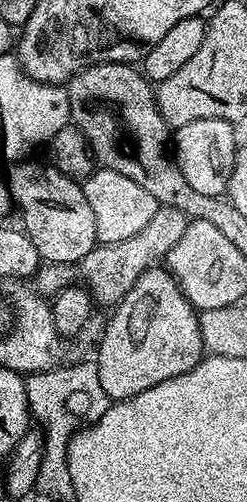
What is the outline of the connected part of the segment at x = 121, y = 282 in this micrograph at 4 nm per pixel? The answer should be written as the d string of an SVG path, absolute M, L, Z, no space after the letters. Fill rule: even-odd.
M158 205L155 216L151 216L151 220L140 232L135 232L135 236L127 236L127 240L100 243L94 246L91 252L87 252L83 260L75 263L42 264L37 267L37 273L31 279L32 285L42 296L55 296L63 288L78 282L89 291L94 303L102 302L107 308L113 308L131 290L141 273L168 259L189 223L190 219L186 218L179 208Z

